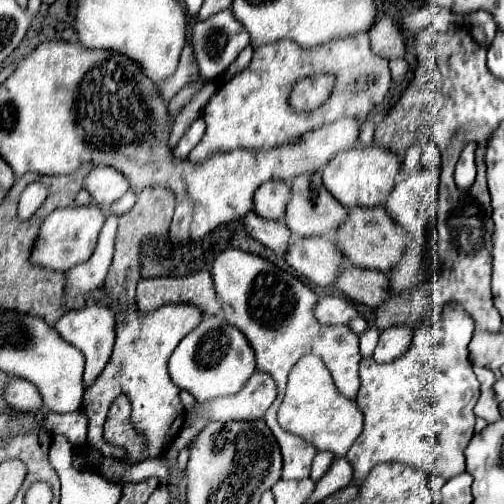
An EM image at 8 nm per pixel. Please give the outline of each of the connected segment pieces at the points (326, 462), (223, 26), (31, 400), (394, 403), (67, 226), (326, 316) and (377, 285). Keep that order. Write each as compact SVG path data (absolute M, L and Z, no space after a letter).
M326 451L326 453L316 453L316 457L314 457L314 461L312 461L310 479L312 479L312 481L318 481L318 479L326 473L326 469L330 467L332 459L334 459L334 455L328 453L328 451Z
M224 9L208 17L206 21L194 21L190 27L190 39L192 39L196 63L200 67L200 75L204 79L216 79L218 75L222 75L230 67L230 63L238 57L238 53L250 43L250 35L246 27L234 19L230 9Z
M12 379L12 381L8 381L8 385L4 387L4 401L8 405L12 405L14 409L20 409L20 411L42 409L40 407L40 395L24 379Z
M448 303L440 315L430 315L424 323L414 325L414 337L410 349L390 361L376 363L366 357L360 359L360 391L358 391L358 407L364 413L364 431L354 441L346 459L354 469L352 483L362 487L368 473L376 465L384 465L390 461L398 461L408 467L422 469L430 475L432 487L436 487L436 497L440 487L460 471L464 471L464 449L474 435L474 405L480 399L480 383L472 371L472 363L468 359L468 343L472 341L474 323L472 317L458 307L456 303Z
M98 207L54 209L40 225L40 233L38 233L32 253L30 253L30 263L44 267L44 269L52 269L52 271L68 271L76 265L88 261L98 243L98 235L104 225L104 219L106 217Z
M324 295L314 307L314 317L324 325L348 325L356 315L354 305L340 295Z
M344 265L340 275L336 277L334 287L340 289L348 299L368 307L378 307L382 301L390 297L388 277L386 273L376 269Z

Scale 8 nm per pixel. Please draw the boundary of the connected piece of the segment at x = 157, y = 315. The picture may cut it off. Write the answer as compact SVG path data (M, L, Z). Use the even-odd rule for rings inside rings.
M188 303L164 305L150 313L140 313L134 307L118 317L116 323L116 345L110 363L104 367L94 385L86 391L82 401L82 411L88 415L88 445L100 449L106 457L118 457L120 453L110 453L108 443L102 437L102 425L106 421L108 409L118 395L128 395L132 403L132 423L146 435L150 457L166 453L168 445L176 439L184 423L184 407L180 403L180 389L172 383L168 375L168 359L176 345L200 325L202 313L198 307Z

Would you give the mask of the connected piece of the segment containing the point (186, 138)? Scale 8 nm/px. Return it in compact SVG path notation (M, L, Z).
M203 117L197 118L187 129L174 151L174 157L184 159L190 151L199 143L206 129Z

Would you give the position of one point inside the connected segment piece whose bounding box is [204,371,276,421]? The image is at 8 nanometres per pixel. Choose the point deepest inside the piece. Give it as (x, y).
(252, 402)

